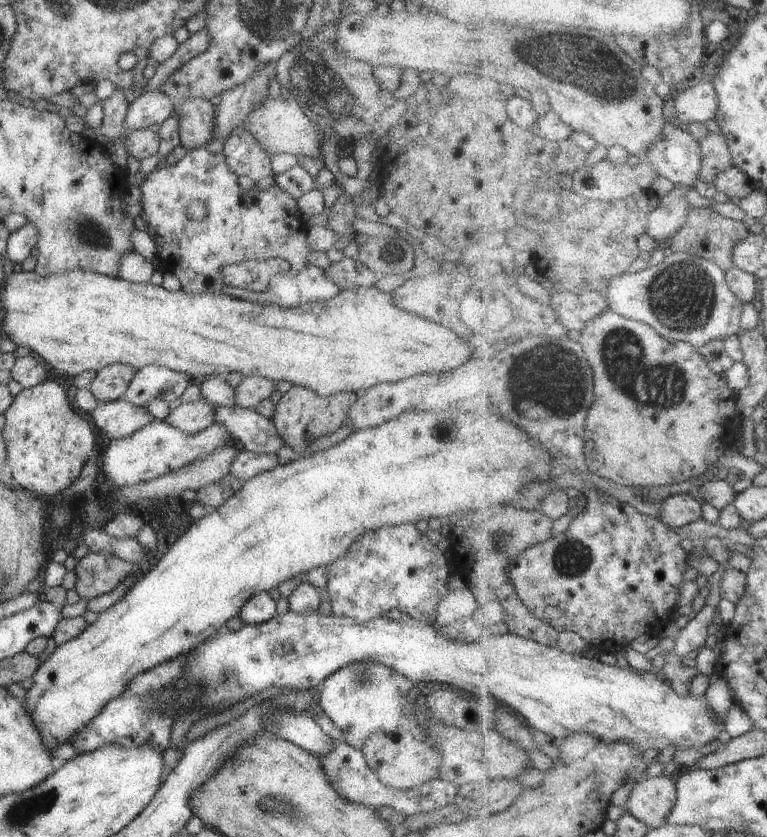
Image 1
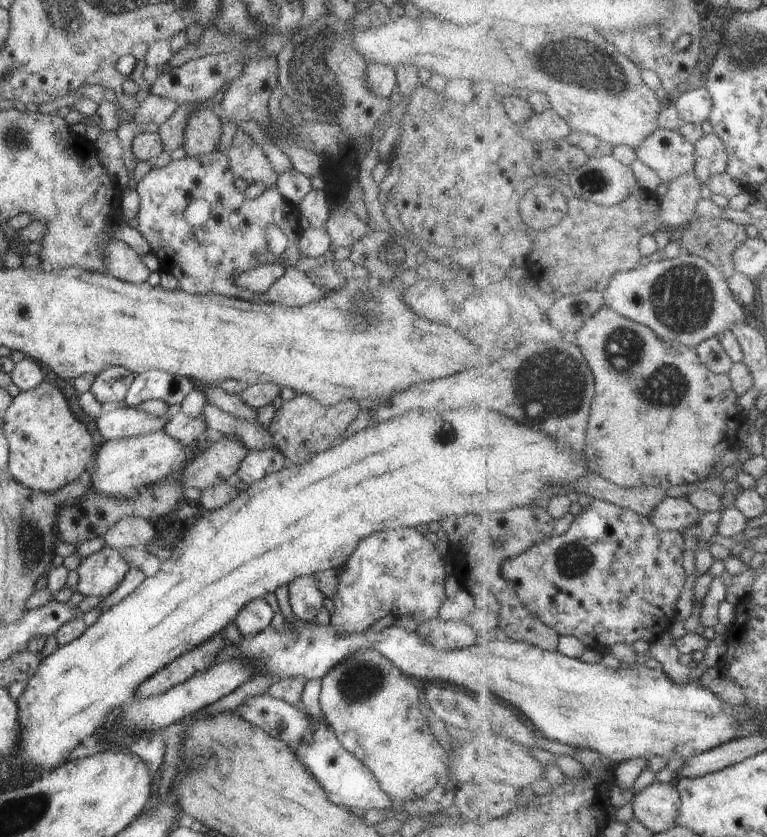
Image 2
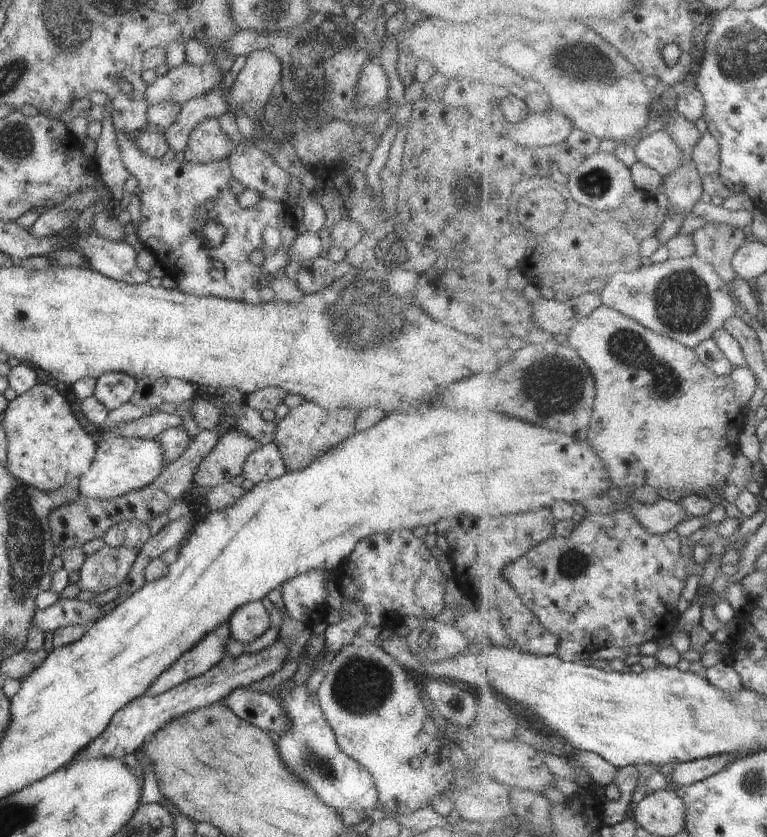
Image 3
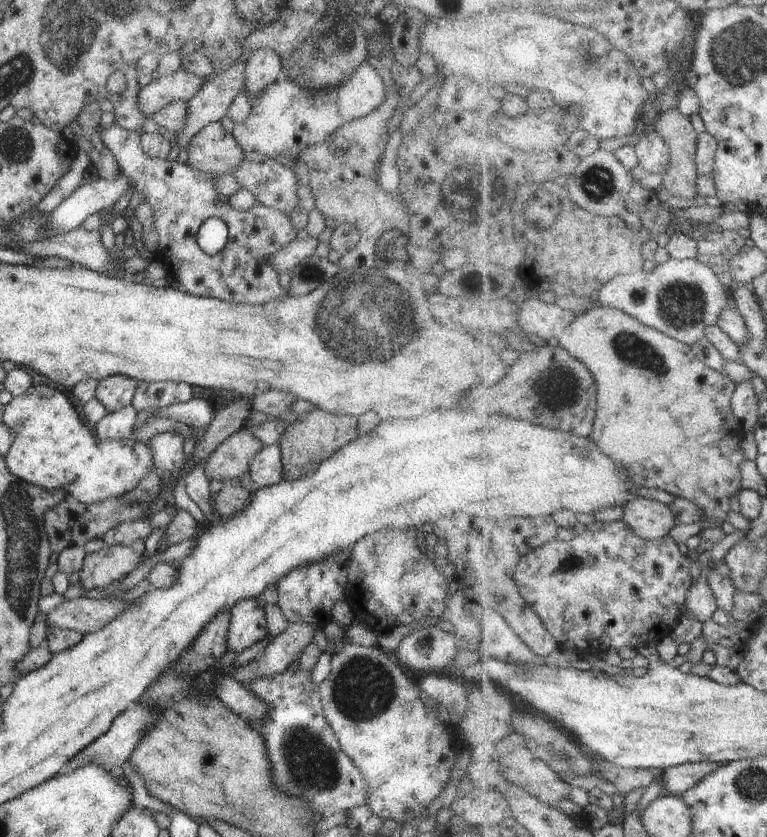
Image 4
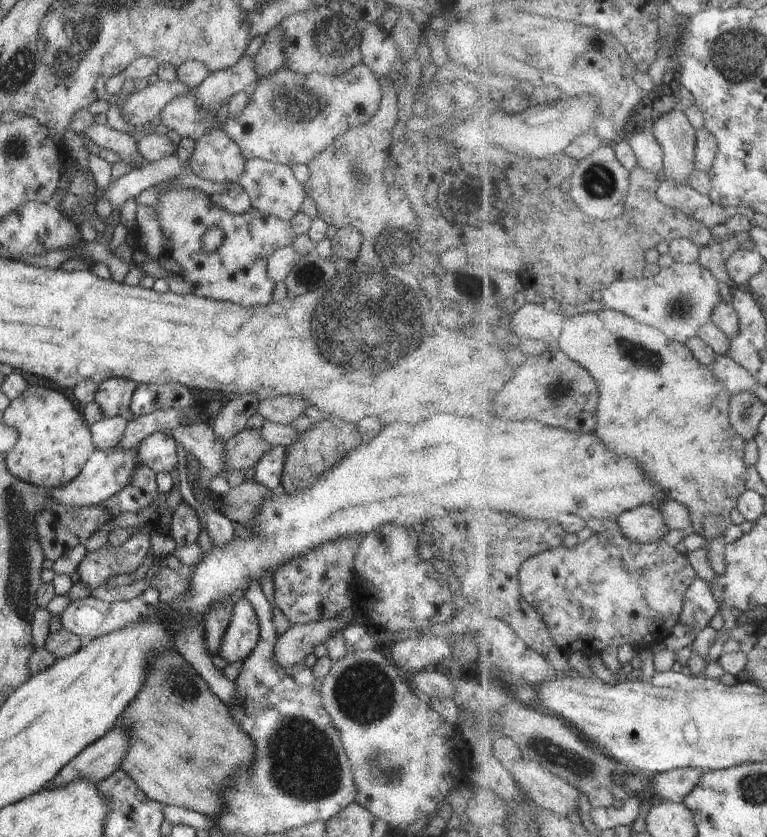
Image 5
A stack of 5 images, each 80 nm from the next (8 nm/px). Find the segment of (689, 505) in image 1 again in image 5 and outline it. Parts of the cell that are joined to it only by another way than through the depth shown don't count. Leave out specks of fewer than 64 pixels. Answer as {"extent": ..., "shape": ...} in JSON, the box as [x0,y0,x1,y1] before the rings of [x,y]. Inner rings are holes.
{"extent":[617,504,670,544],"shape":[[[654,504],[627,511],[617,524],[628,539],[643,544],[659,542],[670,530],[663,513]]]}

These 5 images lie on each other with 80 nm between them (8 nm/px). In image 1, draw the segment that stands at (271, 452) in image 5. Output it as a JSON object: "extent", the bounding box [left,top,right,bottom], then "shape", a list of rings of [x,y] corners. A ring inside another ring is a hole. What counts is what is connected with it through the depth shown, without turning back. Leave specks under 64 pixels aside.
{"extent":[228,448,277,482],"shape":[[[240,448],[228,469],[234,478],[247,482],[255,475],[272,469],[277,465],[276,453],[257,454]]]}

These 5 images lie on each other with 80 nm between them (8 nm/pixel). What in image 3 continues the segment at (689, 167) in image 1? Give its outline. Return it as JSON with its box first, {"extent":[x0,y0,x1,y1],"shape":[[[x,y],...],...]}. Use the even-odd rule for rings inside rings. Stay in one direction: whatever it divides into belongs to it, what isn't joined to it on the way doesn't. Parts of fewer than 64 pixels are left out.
{"extent":[635,130,682,178],"shape":[[[663,130],[640,139],[635,150],[638,160],[662,174],[663,178],[675,172],[682,163],[681,149]]]}

